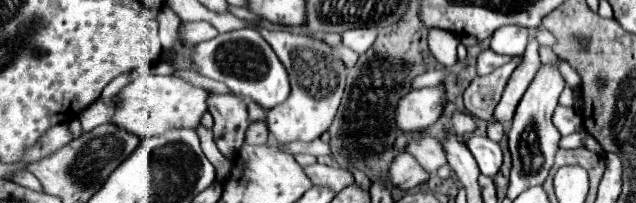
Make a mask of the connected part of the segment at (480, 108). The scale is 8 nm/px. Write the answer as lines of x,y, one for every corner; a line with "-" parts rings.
514,56
512,62
504,64
496,72
484,76
484,78
474,78
470,86
464,90
464,106
468,114
480,118
480,120
490,120
494,114
496,104
502,98
504,86
514,72
514,68
520,64
522,56

